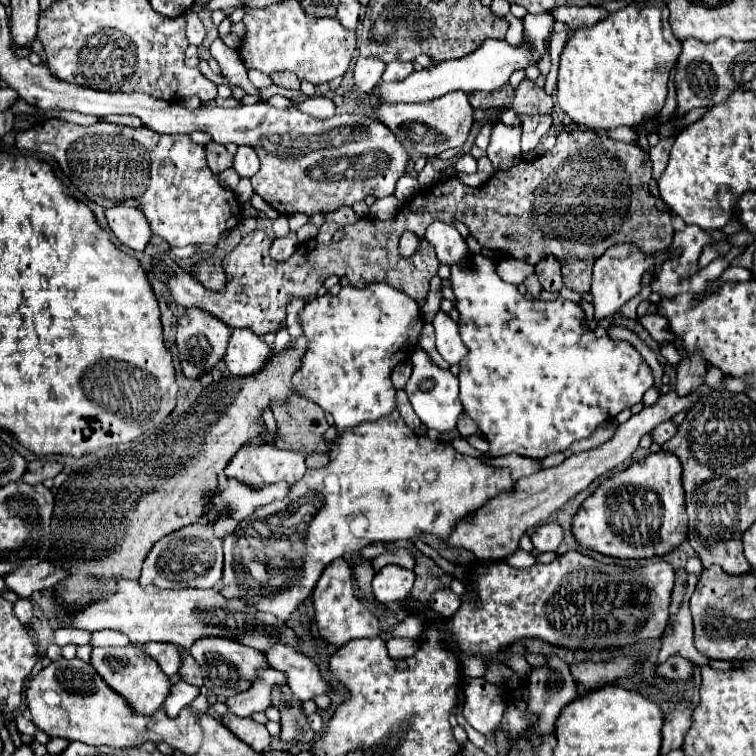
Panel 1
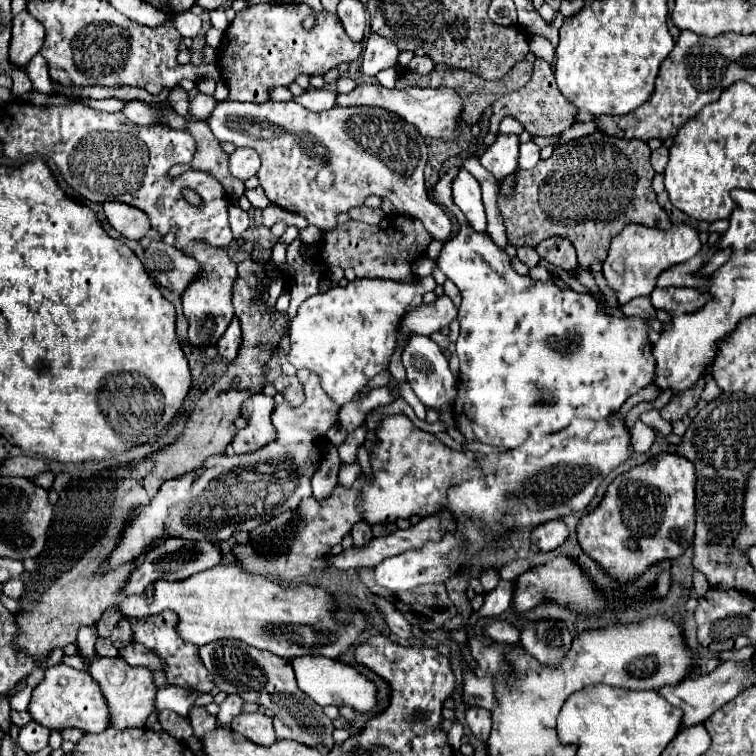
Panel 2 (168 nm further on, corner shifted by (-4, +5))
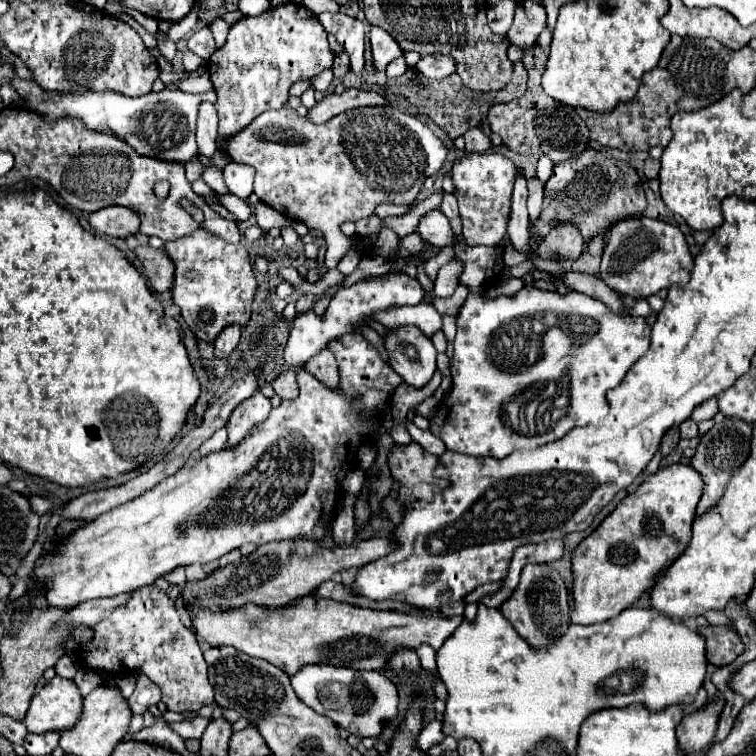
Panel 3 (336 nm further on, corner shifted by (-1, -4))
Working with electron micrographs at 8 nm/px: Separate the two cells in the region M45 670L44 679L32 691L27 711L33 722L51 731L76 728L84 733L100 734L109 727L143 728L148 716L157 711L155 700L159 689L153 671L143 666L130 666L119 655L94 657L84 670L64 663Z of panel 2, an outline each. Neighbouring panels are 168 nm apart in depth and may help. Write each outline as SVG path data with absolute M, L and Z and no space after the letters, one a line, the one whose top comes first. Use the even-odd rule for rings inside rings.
M116 655L94 657L87 671L98 682L101 693L108 703L111 727L117 729L145 727L148 716L157 711L155 700L159 689L154 682L152 670L145 669L143 666L130 666L124 658Z
M59 663L50 668L46 667L45 670L44 679L32 691L27 710L33 722L51 731L63 732L67 728L76 728L88 734L100 734L111 727L108 703L98 682L87 669L77 670Z

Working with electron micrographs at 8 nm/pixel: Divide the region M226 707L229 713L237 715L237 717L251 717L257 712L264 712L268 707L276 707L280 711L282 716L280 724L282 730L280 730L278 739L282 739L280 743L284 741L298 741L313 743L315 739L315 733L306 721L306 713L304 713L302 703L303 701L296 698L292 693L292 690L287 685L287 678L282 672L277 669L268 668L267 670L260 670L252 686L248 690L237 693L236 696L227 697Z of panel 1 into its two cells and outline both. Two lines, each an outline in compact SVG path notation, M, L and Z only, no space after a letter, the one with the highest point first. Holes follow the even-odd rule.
M277 669L260 670L252 686L248 690L227 697L226 707L229 713L237 717L251 717L257 712L264 712L270 706L269 700L272 689L277 684L287 683L287 678Z
M287 683L277 684L271 691L270 700L271 707L276 707L282 716L278 739L284 741L298 741L313 743L315 733L306 721L306 713L304 713L302 703L303 701L296 698L292 693Z

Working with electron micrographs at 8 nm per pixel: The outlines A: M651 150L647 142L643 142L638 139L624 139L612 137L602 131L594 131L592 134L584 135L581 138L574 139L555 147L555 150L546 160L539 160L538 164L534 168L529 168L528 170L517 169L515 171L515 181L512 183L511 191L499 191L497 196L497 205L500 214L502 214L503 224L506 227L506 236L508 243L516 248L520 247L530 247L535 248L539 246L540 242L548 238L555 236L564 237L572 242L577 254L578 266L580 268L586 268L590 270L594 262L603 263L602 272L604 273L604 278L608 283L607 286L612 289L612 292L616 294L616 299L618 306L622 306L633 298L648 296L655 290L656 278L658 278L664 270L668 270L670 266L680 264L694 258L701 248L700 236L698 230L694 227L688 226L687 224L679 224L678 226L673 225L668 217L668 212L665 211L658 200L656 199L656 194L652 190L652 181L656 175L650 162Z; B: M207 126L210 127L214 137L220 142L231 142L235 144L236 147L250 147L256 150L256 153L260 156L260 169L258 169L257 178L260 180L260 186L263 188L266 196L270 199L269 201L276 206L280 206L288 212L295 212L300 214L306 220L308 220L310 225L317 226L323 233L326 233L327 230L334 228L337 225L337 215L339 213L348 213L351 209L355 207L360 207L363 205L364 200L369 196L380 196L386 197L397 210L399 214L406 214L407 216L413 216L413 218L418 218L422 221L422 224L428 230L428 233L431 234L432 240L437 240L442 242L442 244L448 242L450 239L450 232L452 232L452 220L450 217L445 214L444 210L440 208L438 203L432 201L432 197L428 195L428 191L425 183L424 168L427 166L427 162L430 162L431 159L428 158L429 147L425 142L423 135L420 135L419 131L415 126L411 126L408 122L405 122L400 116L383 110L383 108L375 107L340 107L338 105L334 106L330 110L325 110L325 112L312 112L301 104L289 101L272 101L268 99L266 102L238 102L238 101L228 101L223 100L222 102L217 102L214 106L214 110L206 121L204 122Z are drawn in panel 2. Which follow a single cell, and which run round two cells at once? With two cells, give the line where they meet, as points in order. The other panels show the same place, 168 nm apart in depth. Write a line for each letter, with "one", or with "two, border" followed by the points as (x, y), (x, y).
A: two, border (672, 225), (667, 229), (642, 225), (640, 223), (626, 225), (611, 238), (603, 263)
B: one

